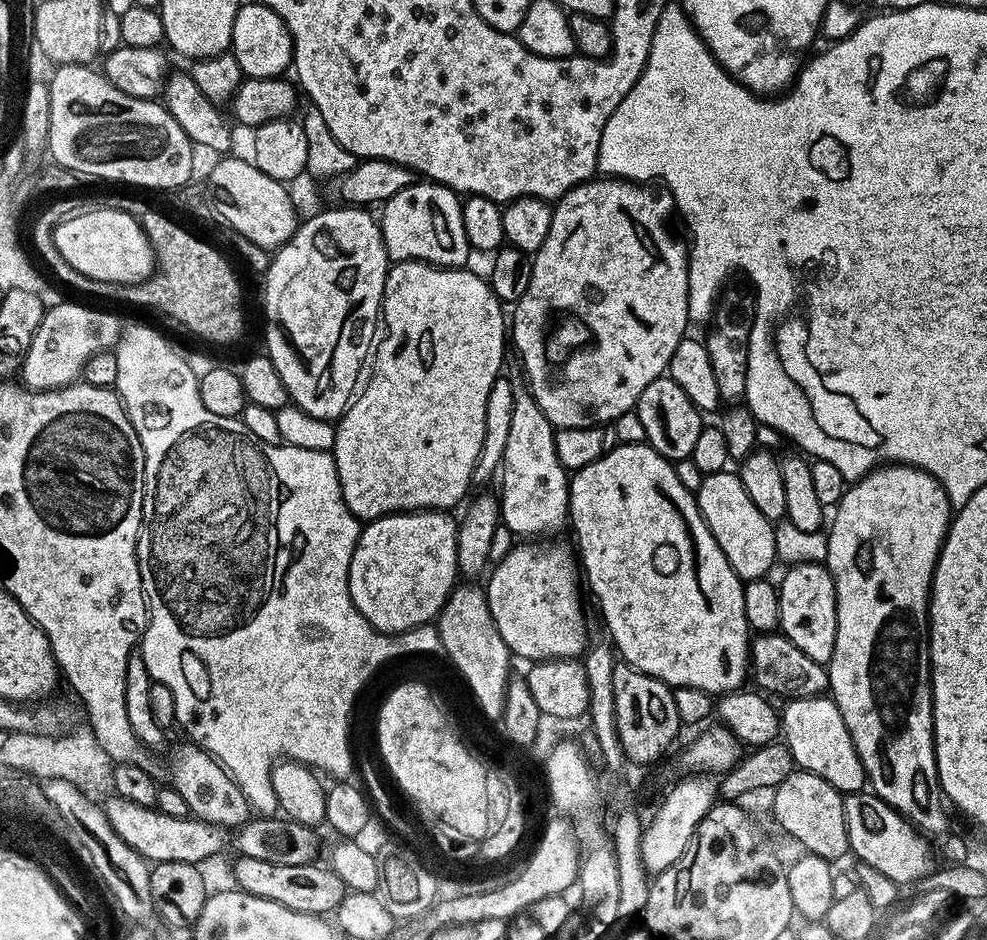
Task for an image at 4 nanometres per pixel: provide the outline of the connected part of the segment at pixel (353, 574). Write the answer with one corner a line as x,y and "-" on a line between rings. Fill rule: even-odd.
444,510
393,512
361,527
360,542
350,558
348,585
354,606
377,632
408,632
439,617
458,584
458,524
448,516

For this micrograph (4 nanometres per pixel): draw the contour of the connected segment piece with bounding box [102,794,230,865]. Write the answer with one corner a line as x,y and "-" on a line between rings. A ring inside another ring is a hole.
114,794
110,798
102,804
110,826
118,838
126,842
126,846
130,846
136,855
143,856
149,862
174,860
199,865
200,860
218,855
230,836
229,829
218,824
208,824
205,820
189,818
187,815
171,816
168,812
159,812
159,807
135,804
124,796

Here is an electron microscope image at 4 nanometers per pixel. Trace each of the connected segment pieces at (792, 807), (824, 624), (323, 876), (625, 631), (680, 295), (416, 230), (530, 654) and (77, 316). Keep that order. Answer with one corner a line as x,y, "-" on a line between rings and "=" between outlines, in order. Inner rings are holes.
795,770
788,778
778,785
771,793
772,812
780,823
780,828
788,836
793,836
801,844
805,853
812,853
829,862
836,862
849,855
848,823
844,813
844,796
826,778
818,778
818,774
=
793,564
787,569
784,581
779,581
780,627
779,631
802,654
814,662
827,665
834,654
836,637
836,583
824,564
=
237,855
235,859
232,864
232,876
236,879
234,884
237,889
281,903
290,910
324,916
324,913
330,914
336,910
348,891
337,872
326,864
320,866
320,863
313,862
290,866
262,862
258,858
241,855
=
648,443
622,444
609,447
602,458
598,458
590,466
575,469
568,486
568,515
570,526
573,526
578,542
578,558
586,581
596,595
600,612
606,628
612,638
611,643
619,657
635,669
658,678
672,688
692,687
700,689
711,696
721,696
727,692
739,691
748,680
751,667
751,637
748,619
745,614
744,585
739,573
730,566
729,559
722,553
717,540
710,533
708,523
700,512
700,503
693,492
686,490
682,482
678,482
678,474
673,461
654,451
=
593,178
584,184
574,186
565,196
555,201
552,208
550,234
546,234
546,242
532,256
532,273
530,286
526,286
526,294
514,305
510,316
510,340
516,343
515,355
523,365
527,384
532,392
534,402
538,404
549,422
556,430
562,428
594,428
608,426
620,415
635,409
638,398
642,398
642,390
650,386
659,376
669,371
669,364
678,349
679,343
685,340
688,318
688,248
672,233
668,219
674,216
672,194
667,190
655,192
655,187
645,186
631,180
615,178
=
414,182
384,201
378,219
389,261
419,260
437,268
465,267
469,263
470,245
462,222
461,203
461,197
451,188
431,182
=
524,542
515,545
509,554
503,558
491,569
491,576
486,585
486,595
490,608
490,614
493,615
493,620
497,624
498,632
502,638
505,639
506,646
509,648
511,655
518,658
521,656
522,659
528,660
527,662
547,662
550,660
567,660
569,658
576,658
581,655
589,647
590,639
588,640
588,628
584,625
584,608
580,605
580,588
578,586
578,578
580,582
580,570
573,554
564,546
558,544
550,546
548,548
541,549
538,546
530,546
528,542
=
60,303
45,311
41,324
22,357
22,383
33,390
51,390
73,383
95,352
115,349
120,340
120,320
84,304

